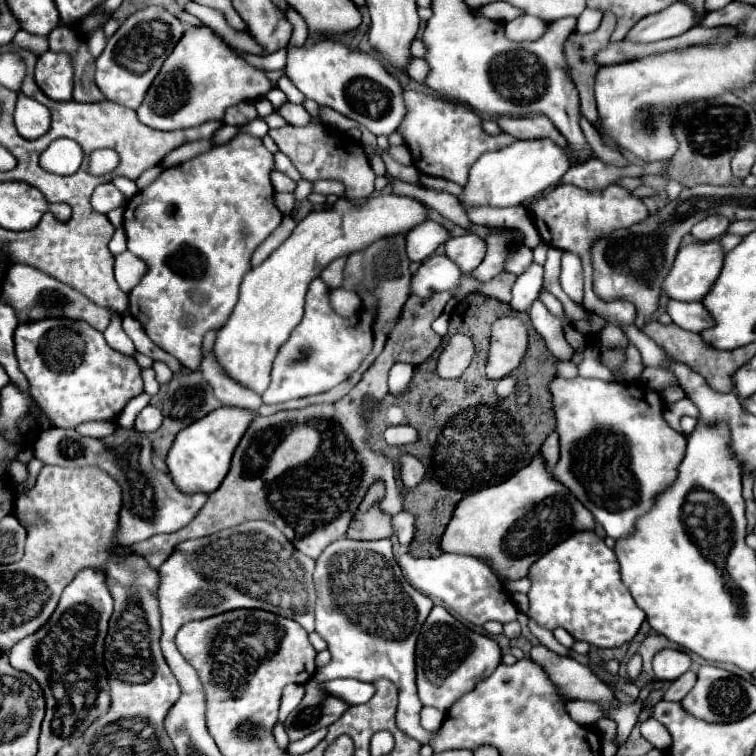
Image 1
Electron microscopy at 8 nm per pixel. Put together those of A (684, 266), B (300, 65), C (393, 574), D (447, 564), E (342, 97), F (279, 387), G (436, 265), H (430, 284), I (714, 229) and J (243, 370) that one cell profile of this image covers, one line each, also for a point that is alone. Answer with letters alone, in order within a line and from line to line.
A
B E
C
D
F
G H
I
J

